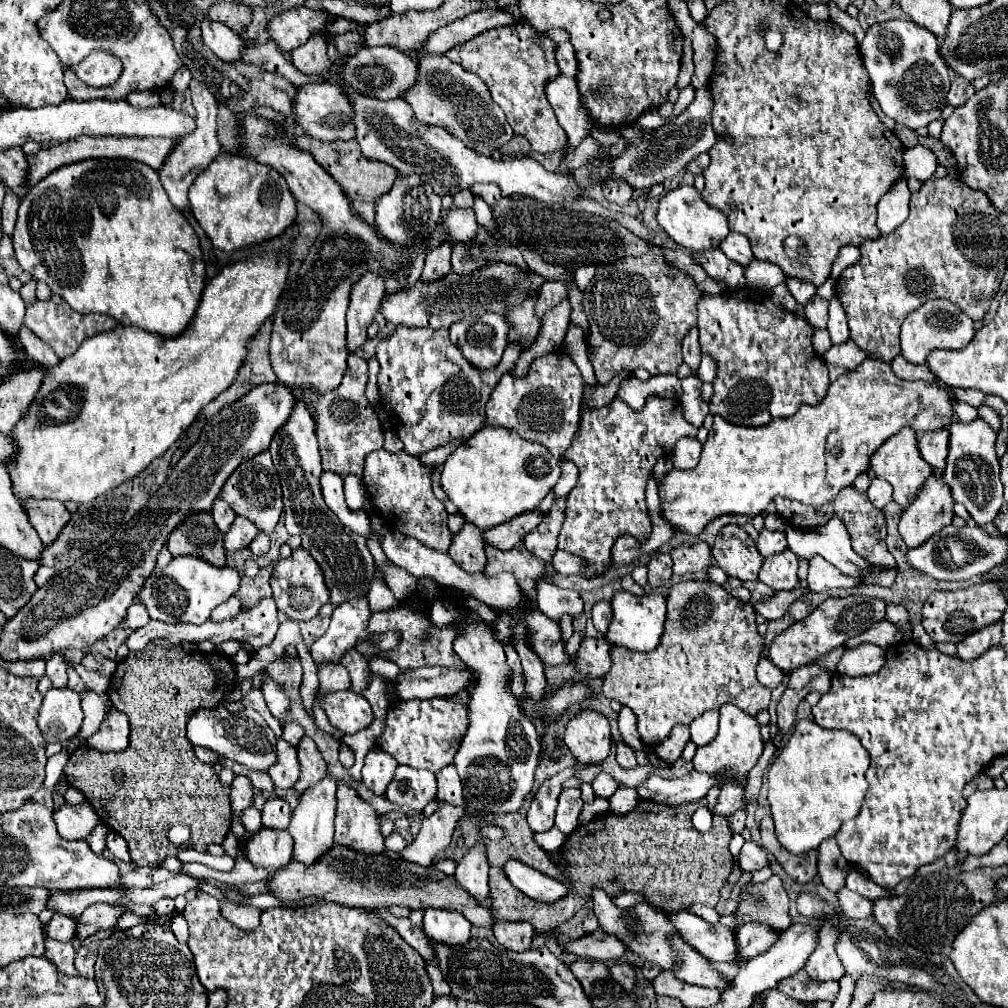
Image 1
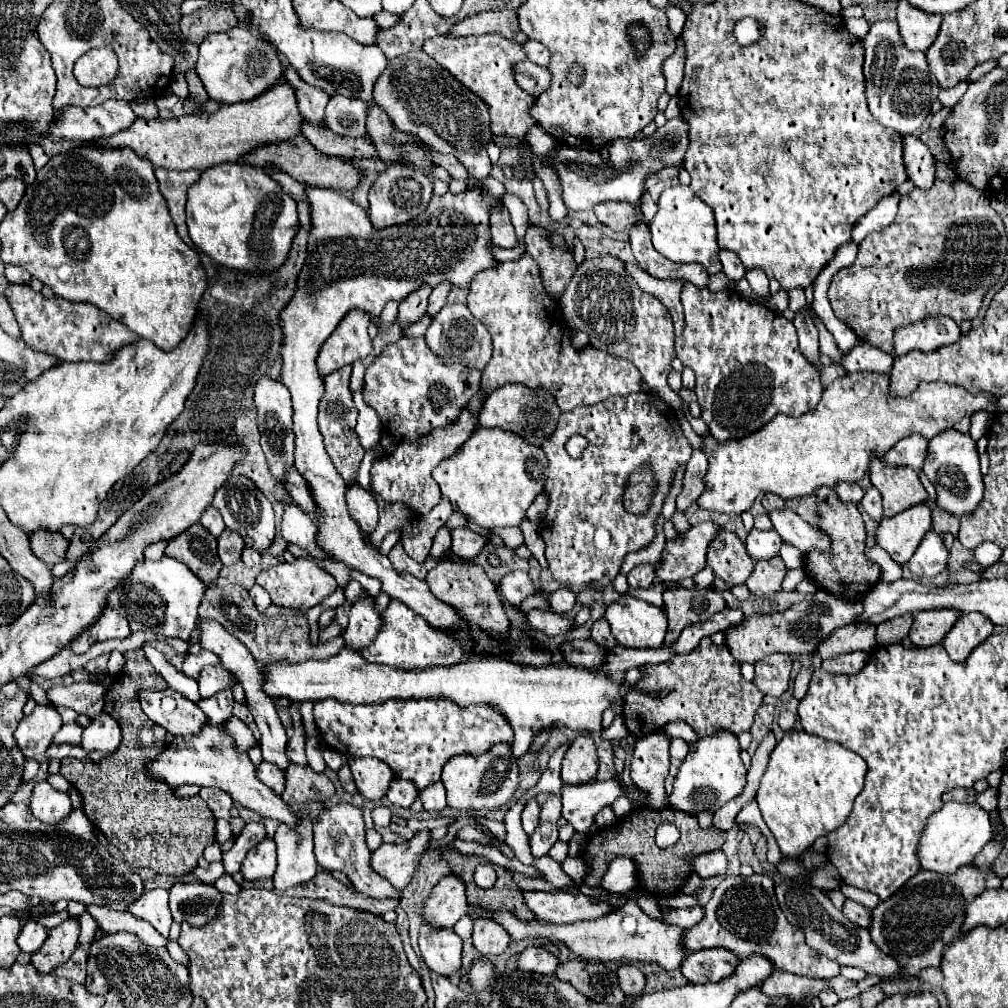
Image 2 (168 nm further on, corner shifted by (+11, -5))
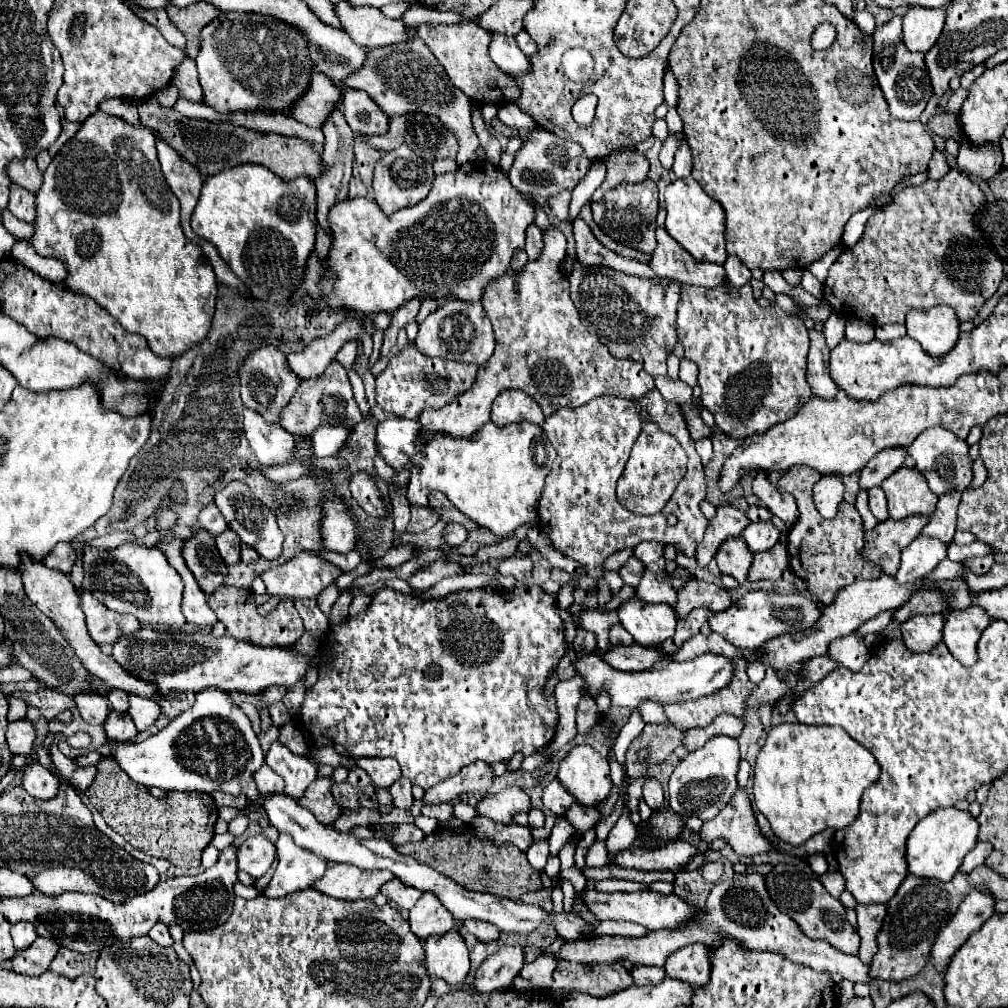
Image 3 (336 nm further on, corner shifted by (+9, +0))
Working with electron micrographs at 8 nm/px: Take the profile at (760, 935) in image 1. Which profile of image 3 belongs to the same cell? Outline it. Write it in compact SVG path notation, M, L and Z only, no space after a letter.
M706 944L684 946L670 954L664 968L668 978L678 978L692 986L704 986L710 978L710 950Z

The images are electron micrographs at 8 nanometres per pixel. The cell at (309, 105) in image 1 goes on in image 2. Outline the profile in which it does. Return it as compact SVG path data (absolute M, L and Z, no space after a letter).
M334 95L326 105L324 125L342 137L362 137L366 131L366 113L368 105L360 99Z

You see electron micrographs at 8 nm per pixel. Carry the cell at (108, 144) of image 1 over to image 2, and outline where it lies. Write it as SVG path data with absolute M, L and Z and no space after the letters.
M282 83L270 87L258 97L224 105L216 113L206 115L184 115L172 119L136 119L128 131L112 135L112 139L94 141L96 147L128 147L136 155L148 159L154 169L196 169L204 171L212 165L226 161L240 161L240 155L254 151L264 143L278 143L300 135L300 111L296 107L296 97L290 85Z

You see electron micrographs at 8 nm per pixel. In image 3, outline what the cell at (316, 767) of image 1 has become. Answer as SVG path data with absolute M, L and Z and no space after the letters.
M316 778L300 798L300 804L308 808L324 826L332 826L342 814L342 808L334 802L330 792L332 784L332 778Z

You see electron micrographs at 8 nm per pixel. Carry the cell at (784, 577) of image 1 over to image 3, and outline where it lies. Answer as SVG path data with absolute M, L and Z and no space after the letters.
M778 542L766 552L756 552L748 572L748 580L780 580L782 572L788 570L790 558L784 542Z

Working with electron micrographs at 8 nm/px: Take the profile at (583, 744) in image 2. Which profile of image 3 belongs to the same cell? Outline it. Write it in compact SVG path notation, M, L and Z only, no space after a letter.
M590 746L570 750L560 762L558 780L578 804L590 808L600 806L612 792L608 760Z

